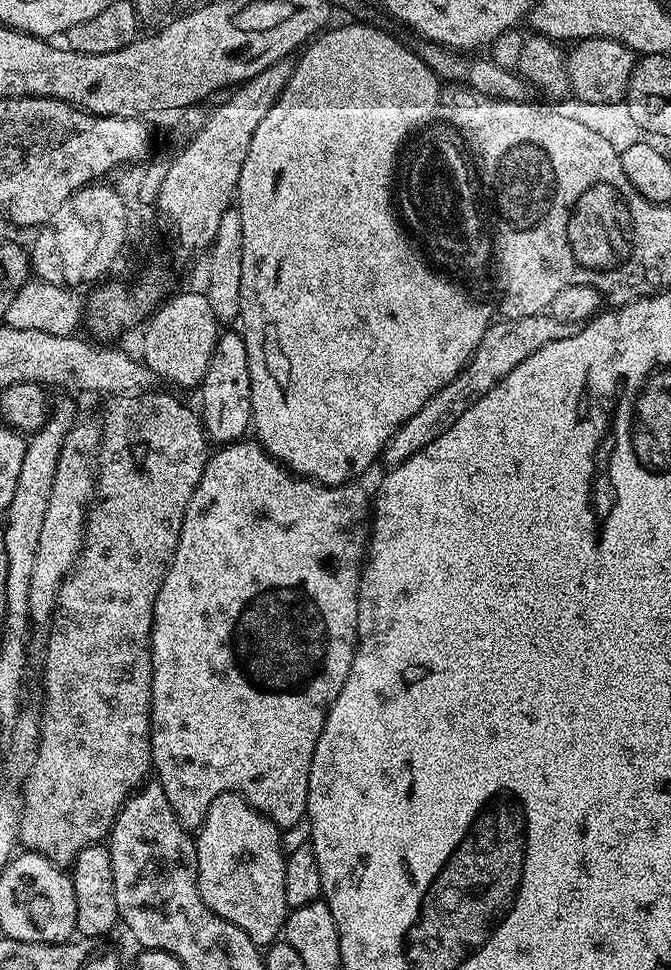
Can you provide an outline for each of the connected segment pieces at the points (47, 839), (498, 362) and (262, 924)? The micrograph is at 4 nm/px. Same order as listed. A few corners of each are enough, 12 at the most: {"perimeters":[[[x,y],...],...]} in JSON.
{"perimeters":[[[104,408],[18,840],[61,866],[152,766],[152,615],[210,441]],[[547,311],[489,324],[449,384],[388,439],[383,463],[442,438],[518,362],[581,325]],[[223,792],[194,836],[196,885],[257,946],[281,939],[286,849]]]}

